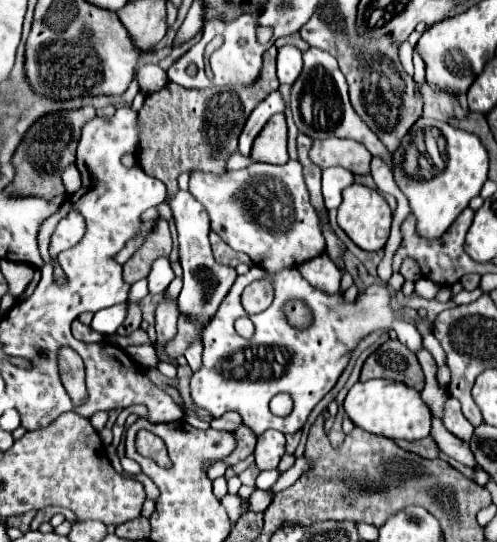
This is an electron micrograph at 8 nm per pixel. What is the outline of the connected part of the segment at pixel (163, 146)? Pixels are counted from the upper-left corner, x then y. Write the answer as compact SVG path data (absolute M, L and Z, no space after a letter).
M272 46L264 54L264 64L258 80L250 86L224 86L224 88L184 88L180 84L168 82L162 90L152 92L146 96L146 102L142 106L140 122L142 122L142 138L138 146L138 162L142 162L142 170L166 184L168 196L174 196L178 192L178 182L176 178L182 172L212 172L212 174L222 174L226 166L226 158L238 150L238 134L242 132L242 126L250 112L274 90L278 90L280 82L276 78L276 48Z

